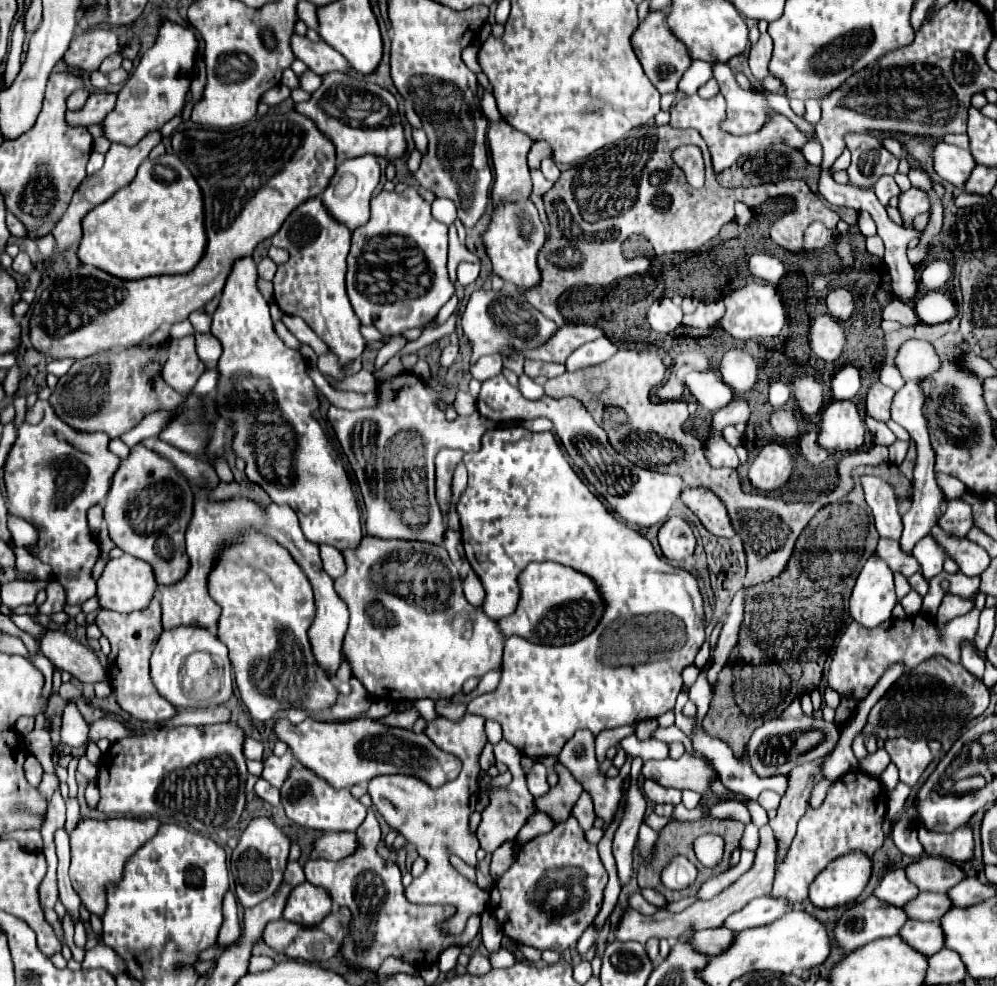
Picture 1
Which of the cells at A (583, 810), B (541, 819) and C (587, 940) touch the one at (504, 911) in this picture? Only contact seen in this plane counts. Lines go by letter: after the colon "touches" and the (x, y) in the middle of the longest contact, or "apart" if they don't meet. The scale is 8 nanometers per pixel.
A: touches (578, 822)
B: touches (536, 836)
C: touches (582, 934)

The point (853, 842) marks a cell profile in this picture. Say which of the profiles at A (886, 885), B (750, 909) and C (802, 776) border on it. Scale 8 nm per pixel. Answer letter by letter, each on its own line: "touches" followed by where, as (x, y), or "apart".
A: apart
B: touches (781, 897)
C: touches (793, 838)

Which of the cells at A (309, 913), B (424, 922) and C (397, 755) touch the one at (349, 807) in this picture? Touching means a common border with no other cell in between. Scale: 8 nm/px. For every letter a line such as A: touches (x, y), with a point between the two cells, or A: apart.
A: apart
B: touches (362, 821)
C: touches (318, 775)

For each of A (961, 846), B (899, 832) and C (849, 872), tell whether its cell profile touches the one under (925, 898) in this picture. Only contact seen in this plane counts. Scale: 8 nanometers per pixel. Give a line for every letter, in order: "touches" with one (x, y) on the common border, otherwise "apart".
A: apart
B: apart
C: apart

